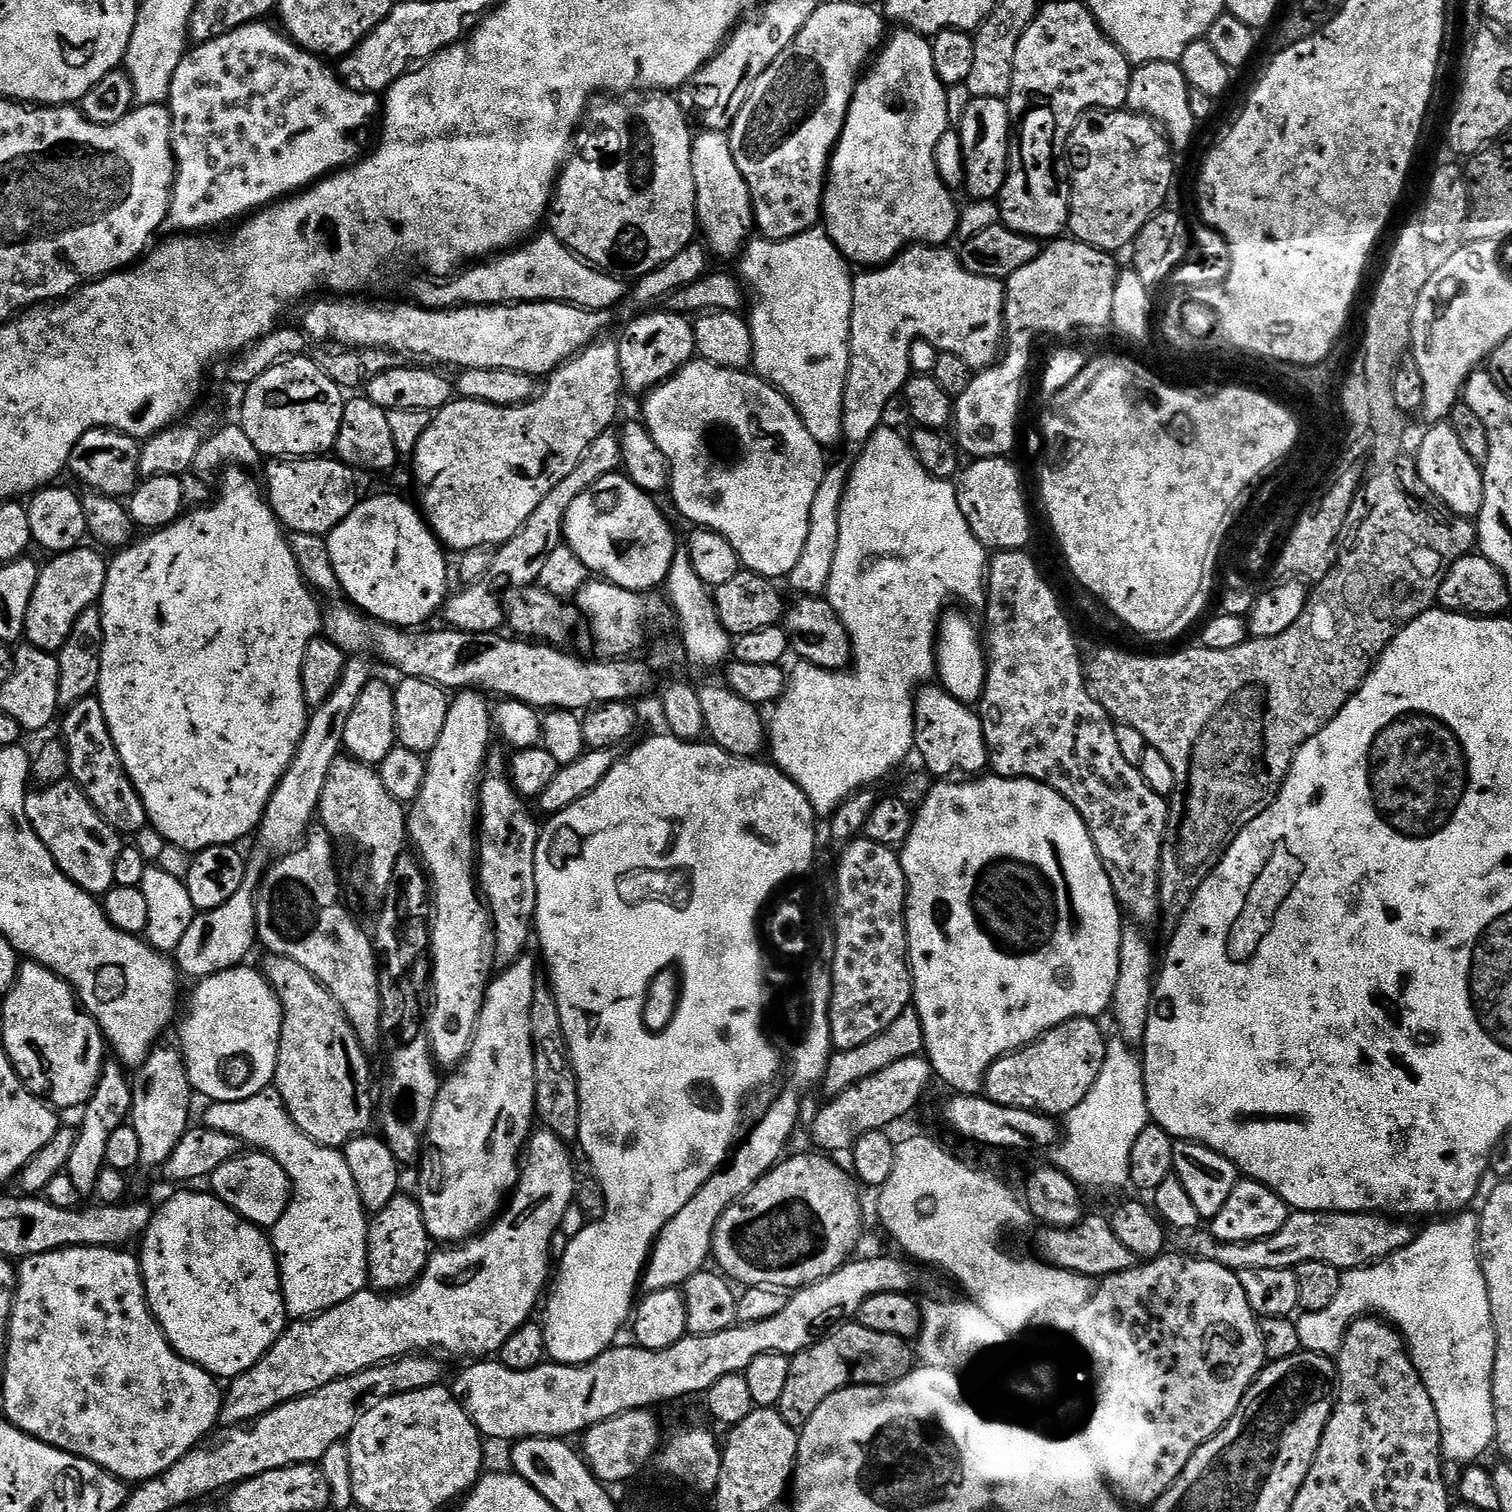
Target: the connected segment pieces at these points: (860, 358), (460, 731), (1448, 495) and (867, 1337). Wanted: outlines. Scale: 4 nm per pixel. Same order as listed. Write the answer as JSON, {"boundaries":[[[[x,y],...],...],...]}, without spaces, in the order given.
{"boundaries":[[[[913,246],[906,248],[892,263],[879,268],[861,271],[853,279],[852,317],[850,318],[850,366],[848,367],[848,385],[844,387],[844,427],[842,429],[842,436],[845,441],[849,440],[850,443],[856,444],[855,446],[862,446],[876,433],[876,429],[881,427],[882,410],[886,410],[886,402],[890,402],[890,398],[901,395],[905,384],[910,379],[908,359],[910,358],[910,346],[915,340],[930,342],[940,353],[949,352],[950,354],[958,354],[958,358],[962,358],[962,362],[966,362],[966,366],[970,366],[973,370],[989,368],[991,364],[996,363],[1000,359],[1002,345],[1006,340],[1004,335],[1005,281],[986,278],[978,274],[970,274],[962,266],[959,255],[955,251],[951,252],[950,249],[951,247],[948,246]]],[[[460,690],[451,697],[438,746],[434,746],[434,750],[426,756],[428,769],[422,790],[407,813],[408,838],[415,855],[420,857],[424,871],[428,873],[430,892],[434,897],[434,907],[430,912],[432,1002],[428,1014],[428,1036],[432,1040],[432,1054],[437,1065],[447,1070],[455,1069],[468,1053],[484,1005],[484,995],[494,976],[492,922],[478,891],[478,797],[488,753],[493,747],[492,736],[494,740],[494,712],[490,704],[488,708],[487,699],[489,697],[480,690]]],[[[1436,422],[1420,440],[1420,449],[1416,452],[1416,468],[1420,471],[1420,480],[1445,504],[1451,515],[1465,518],[1479,517],[1484,497],[1484,474],[1481,465],[1458,442],[1451,423]]],[[[844,1322],[829,1332],[827,1336],[821,1338],[814,1346],[791,1357],[791,1362],[790,1378],[786,1378],[786,1387],[782,1390],[778,1411],[782,1414],[782,1418],[786,1418],[786,1422],[791,1428],[799,1430],[804,1427],[806,1422],[810,1422],[814,1410],[818,1410],[818,1406],[822,1406],[822,1402],[826,1402],[826,1398],[830,1398],[830,1394],[853,1386],[893,1384],[894,1381],[907,1376],[914,1367],[913,1345],[903,1336],[878,1334],[878,1330],[866,1330],[866,1326],[861,1324]]]]}

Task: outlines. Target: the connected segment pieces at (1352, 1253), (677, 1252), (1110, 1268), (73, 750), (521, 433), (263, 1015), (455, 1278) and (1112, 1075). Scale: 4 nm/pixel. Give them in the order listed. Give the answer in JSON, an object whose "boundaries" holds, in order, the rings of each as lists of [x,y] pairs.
{"boundaries":[[[[1293,1211],[1288,1220],[1278,1230],[1278,1234],[1270,1234],[1261,1240],[1251,1240],[1245,1244],[1225,1244],[1212,1234],[1206,1234],[1200,1240],[1200,1245],[1194,1248],[1195,1255],[1204,1260],[1213,1260],[1222,1266],[1233,1270],[1242,1268],[1291,1268],[1293,1270],[1306,1262],[1326,1262],[1341,1270],[1362,1268],[1378,1260],[1385,1260],[1390,1254],[1412,1243],[1414,1229],[1404,1218],[1393,1218],[1379,1212],[1298,1212]]],[[[833,931],[821,933],[823,939],[823,955],[815,965],[812,978],[813,1001],[816,1006],[814,1012],[815,1024],[808,1036],[806,1050],[795,1055],[795,1073],[792,1075],[791,1090],[784,1093],[779,1104],[771,1107],[762,1121],[747,1133],[748,1141],[737,1147],[731,1153],[730,1159],[704,1183],[702,1190],[666,1222],[660,1231],[648,1258],[642,1277],[642,1288],[645,1293],[680,1288],[694,1274],[705,1271],[708,1255],[712,1252],[712,1239],[716,1236],[716,1227],[721,1227],[724,1216],[730,1206],[741,1200],[750,1189],[765,1176],[768,1171],[776,1167],[785,1159],[789,1151],[788,1143],[796,1132],[796,1123],[800,1120],[800,1092],[808,1092],[812,1087],[823,1085],[826,1066],[830,1062],[834,1051],[832,1035],[830,1034],[830,1002],[833,996],[833,960],[837,950],[837,936]]],[[[1088,1214],[1072,1228],[1048,1226],[1043,1230],[1045,1232],[1040,1236],[1040,1248],[1044,1251],[1043,1259],[1056,1265],[1057,1268],[1074,1272],[1081,1278],[1085,1276],[1103,1278],[1137,1267],[1138,1257],[1130,1250],[1130,1246],[1126,1246],[1126,1242],[1122,1242],[1107,1215]]],[[[99,695],[82,698],[82,702],[67,709],[63,716],[59,721],[59,735],[68,751],[68,775],[72,783],[80,787],[82,794],[86,794],[86,798],[94,806],[94,810],[98,810],[98,814],[115,832],[128,837],[143,828],[147,829],[149,822],[146,806],[134,782],[130,782],[126,766],[122,766],[122,758],[114,746],[114,738],[110,738],[110,726],[106,722]]],[[[608,339],[597,340],[595,344],[584,349],[580,355],[575,356],[567,364],[560,365],[555,372],[547,377],[546,383],[548,385],[545,388],[543,385],[538,394],[533,396],[527,404],[514,408],[503,408],[477,400],[456,398],[433,415],[430,426],[426,430],[426,434],[422,434],[422,442],[418,442],[414,453],[416,488],[420,491],[421,505],[419,504],[419,507],[422,509],[422,515],[428,527],[436,533],[436,539],[445,549],[451,550],[453,548],[456,554],[463,554],[475,548],[499,546],[510,538],[514,538],[518,534],[518,530],[522,530],[522,526],[530,518],[530,514],[534,514],[534,510],[538,510],[538,502],[542,502],[542,498],[546,498],[546,494],[550,494],[550,490],[554,490],[554,486],[558,486],[558,482],[562,482],[562,478],[566,478],[566,474],[570,474],[570,470],[574,470],[574,466],[578,466],[578,462],[588,452],[594,438],[598,438],[613,427],[612,423],[616,420],[616,411],[620,408],[620,396],[622,397],[624,392],[624,379],[620,369],[620,345],[615,339]]],[[[249,966],[231,968],[199,981],[192,992],[188,1013],[180,1024],[178,1047],[188,1068],[188,1080],[193,1089],[212,1102],[245,1100],[265,1091],[276,1079],[276,1063],[282,1034],[282,1006],[259,971]]],[[[533,1131],[522,1160],[520,1183],[512,1189],[512,1195],[499,1217],[479,1236],[459,1246],[441,1247],[444,1248],[441,1252],[433,1251],[424,1275],[399,1294],[365,1290],[354,1294],[354,1298],[346,1298],[346,1302],[337,1308],[289,1323],[274,1347],[254,1367],[229,1383],[231,1385],[226,1388],[221,1401],[219,1421],[226,1426],[248,1423],[286,1401],[296,1400],[322,1386],[330,1386],[330,1382],[390,1360],[398,1360],[401,1356],[443,1354],[445,1357],[495,1357],[506,1338],[533,1319],[532,1311],[539,1300],[541,1303],[549,1287],[548,1267],[554,1264],[552,1240],[561,1231],[566,1210],[573,1207],[578,1191],[578,1179],[572,1169],[572,1156],[568,1148],[569,1145],[553,1132]]],[[[1119,1038],[1109,1039],[1106,1062],[1094,1086],[1090,1086],[1090,1094],[1063,1121],[1063,1136],[1051,1153],[1051,1163],[1081,1186],[1120,1188],[1129,1183],[1130,1150],[1134,1150],[1134,1141],[1150,1122],[1144,1066],[1141,1057],[1132,1052],[1133,1045]]]]}

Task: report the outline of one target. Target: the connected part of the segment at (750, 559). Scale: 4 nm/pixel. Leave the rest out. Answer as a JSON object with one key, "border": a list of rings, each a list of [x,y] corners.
{"border":[[[693,359],[692,363],[680,369],[664,384],[659,384],[647,393],[644,404],[643,423],[648,432],[658,442],[662,454],[666,454],[668,465],[672,471],[670,497],[676,503],[676,508],[696,528],[709,528],[712,532],[722,534],[730,546],[740,556],[740,563],[749,572],[757,572],[760,576],[769,578],[787,578],[798,566],[798,558],[802,558],[802,549],[806,547],[806,534],[810,534],[810,510],[814,506],[814,497],[818,495],[818,486],[822,486],[826,463],[824,464],[825,449],[812,437],[810,430],[802,422],[802,418],[794,410],[794,406],[781,392],[761,380],[759,376],[748,370],[739,368],[719,368],[709,364],[707,360]]]}

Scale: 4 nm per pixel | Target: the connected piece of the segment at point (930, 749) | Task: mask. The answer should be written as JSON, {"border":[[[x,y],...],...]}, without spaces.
{"border":[[[929,682],[916,689],[916,705],[914,706],[914,726],[916,727],[915,751],[920,752],[924,759],[923,767],[936,778],[956,778],[963,774],[972,778],[983,773],[989,767],[988,747],[986,746],[986,734],[982,730],[982,722],[979,715],[969,705],[961,700],[956,700],[939,683]]]}

